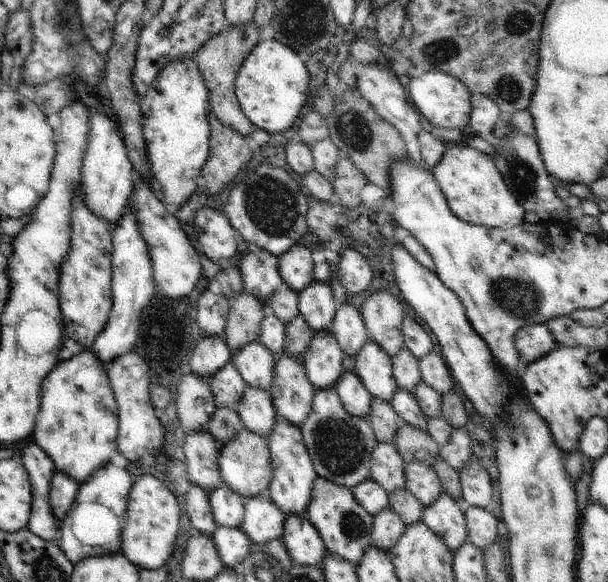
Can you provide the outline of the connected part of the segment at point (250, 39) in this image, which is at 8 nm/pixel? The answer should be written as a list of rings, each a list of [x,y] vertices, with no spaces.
[[[254,18],[245,24],[239,26],[226,27],[224,32],[213,36],[211,40],[207,40],[201,48],[199,48],[194,59],[203,74],[205,86],[209,90],[209,104],[212,112],[221,120],[223,126],[229,126],[233,130],[237,130],[241,136],[250,139],[255,129],[259,130],[250,120],[243,114],[243,109],[237,100],[235,94],[235,80],[243,62],[247,55],[261,42],[259,40],[260,32],[263,30],[261,26],[255,24]]]

